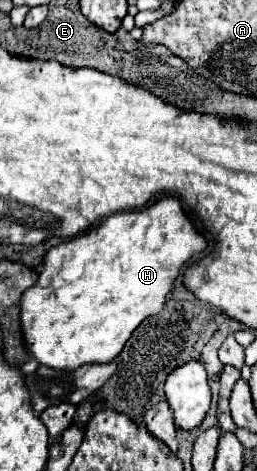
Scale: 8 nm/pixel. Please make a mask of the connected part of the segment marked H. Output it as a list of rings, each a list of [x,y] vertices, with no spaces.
[[[165,195],[149,209],[115,213],[93,231],[49,249],[43,257],[37,283],[23,291],[19,299],[21,333],[27,355],[39,365],[59,371],[73,371],[91,363],[111,363],[121,353],[135,327],[145,317],[163,309],[165,295],[171,291],[179,269],[205,247],[205,237],[191,225],[179,199]]]

